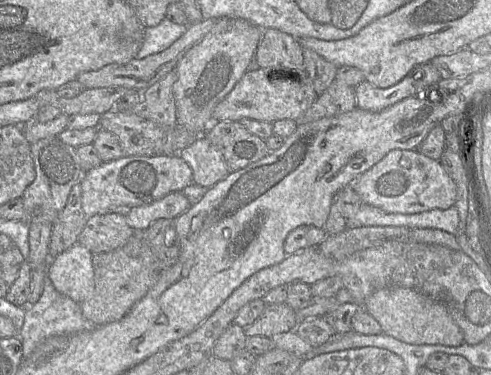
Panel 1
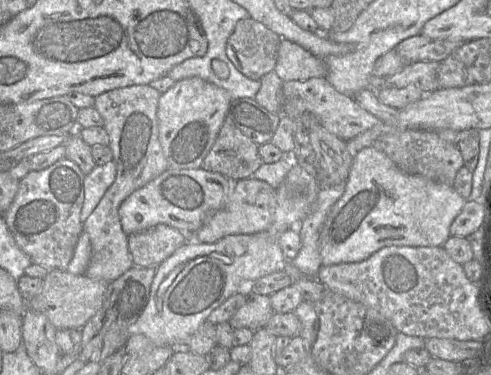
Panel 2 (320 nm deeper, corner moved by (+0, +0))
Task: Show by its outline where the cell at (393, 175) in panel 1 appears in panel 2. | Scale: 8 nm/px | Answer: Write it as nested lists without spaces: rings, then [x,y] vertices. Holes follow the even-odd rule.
[[[374,147],[363,148],[353,157],[346,189],[330,211],[320,233],[322,266],[355,263],[368,259],[388,246],[443,246],[451,237],[450,226],[466,200],[454,189],[419,175],[403,172],[384,152]]]

